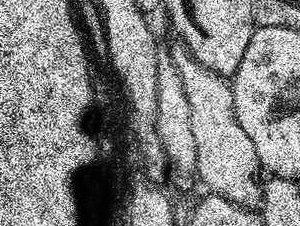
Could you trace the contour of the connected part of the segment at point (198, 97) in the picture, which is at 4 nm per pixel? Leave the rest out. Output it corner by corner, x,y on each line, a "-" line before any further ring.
173,44
170,48
172,61
178,66
186,99
190,101
190,131
194,133
194,143
198,146
198,180
213,196
221,196
244,208
259,209
262,198
260,159
258,150
254,150
254,142
250,142
246,130
242,130
238,122
231,83
203,68
185,44

